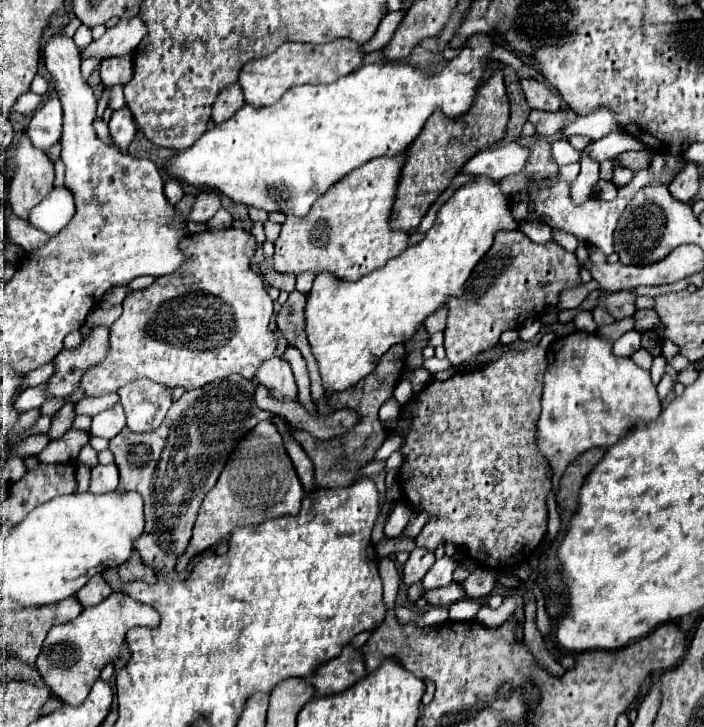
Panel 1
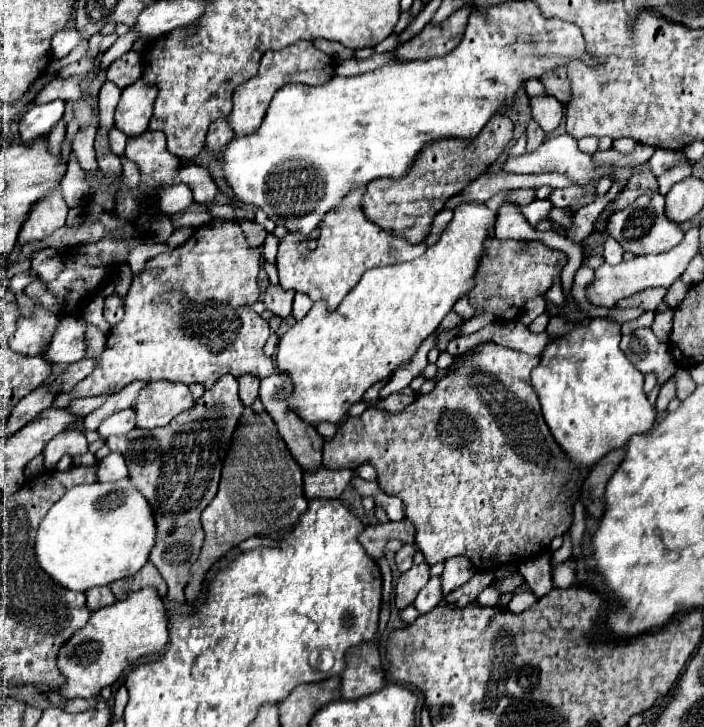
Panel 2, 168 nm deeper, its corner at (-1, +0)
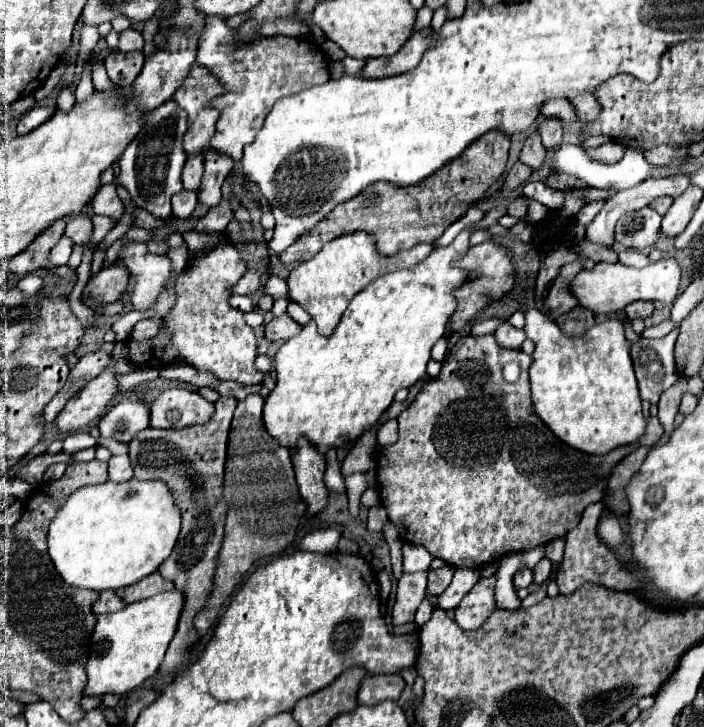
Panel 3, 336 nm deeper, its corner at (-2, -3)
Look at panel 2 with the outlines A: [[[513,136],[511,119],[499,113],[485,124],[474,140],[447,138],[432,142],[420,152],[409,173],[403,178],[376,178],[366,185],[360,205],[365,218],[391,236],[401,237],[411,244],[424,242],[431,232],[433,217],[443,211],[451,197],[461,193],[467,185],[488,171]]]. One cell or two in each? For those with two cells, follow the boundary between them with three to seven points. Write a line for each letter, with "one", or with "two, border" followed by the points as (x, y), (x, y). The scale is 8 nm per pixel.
A: one

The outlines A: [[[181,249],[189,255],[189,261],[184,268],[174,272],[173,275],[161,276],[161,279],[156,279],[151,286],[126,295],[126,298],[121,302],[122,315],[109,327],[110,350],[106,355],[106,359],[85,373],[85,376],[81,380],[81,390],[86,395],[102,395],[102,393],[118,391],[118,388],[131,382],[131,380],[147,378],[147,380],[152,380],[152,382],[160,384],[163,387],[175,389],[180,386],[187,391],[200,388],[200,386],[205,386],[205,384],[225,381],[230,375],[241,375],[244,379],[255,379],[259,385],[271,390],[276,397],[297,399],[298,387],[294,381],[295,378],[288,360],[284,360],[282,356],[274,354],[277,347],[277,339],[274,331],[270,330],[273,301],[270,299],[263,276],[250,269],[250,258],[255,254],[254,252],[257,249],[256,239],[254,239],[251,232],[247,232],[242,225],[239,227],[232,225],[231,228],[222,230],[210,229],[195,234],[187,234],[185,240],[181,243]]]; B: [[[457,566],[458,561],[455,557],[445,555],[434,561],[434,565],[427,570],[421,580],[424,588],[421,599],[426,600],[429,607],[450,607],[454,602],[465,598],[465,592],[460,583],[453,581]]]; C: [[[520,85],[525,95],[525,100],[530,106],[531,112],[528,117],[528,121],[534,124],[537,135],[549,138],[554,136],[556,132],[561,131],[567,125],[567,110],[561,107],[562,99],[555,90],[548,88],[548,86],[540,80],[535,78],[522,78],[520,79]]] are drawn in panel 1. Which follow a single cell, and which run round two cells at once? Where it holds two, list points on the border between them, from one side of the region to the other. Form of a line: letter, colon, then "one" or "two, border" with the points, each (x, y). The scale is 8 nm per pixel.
A: two, border (273, 354), (270, 354), (258, 366), (254, 373), (255, 378)
B: two, border (452, 580), (449, 584), (441, 587), (427, 588), (424, 591)
C: two, border (560, 107), (553, 111), (531, 109)

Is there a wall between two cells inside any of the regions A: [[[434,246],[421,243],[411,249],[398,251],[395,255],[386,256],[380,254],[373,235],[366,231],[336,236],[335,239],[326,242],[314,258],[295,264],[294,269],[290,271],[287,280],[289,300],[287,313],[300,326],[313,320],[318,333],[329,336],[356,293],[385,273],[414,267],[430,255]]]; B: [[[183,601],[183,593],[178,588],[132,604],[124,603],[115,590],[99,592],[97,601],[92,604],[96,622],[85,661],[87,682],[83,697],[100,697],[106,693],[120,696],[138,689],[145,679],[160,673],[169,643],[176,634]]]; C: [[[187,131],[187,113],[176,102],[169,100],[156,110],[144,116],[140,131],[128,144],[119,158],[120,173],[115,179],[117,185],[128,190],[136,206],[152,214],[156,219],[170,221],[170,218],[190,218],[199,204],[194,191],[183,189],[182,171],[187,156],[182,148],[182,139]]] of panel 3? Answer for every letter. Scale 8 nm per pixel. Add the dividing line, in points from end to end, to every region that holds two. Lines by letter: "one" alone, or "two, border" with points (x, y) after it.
A: two, border (289, 301), (295, 300), (308, 313), (311, 319)
B: two, border (127, 604), (120, 610), (103, 612), (96, 616)
C: two, border (182, 189), (170, 200), (172, 215)

